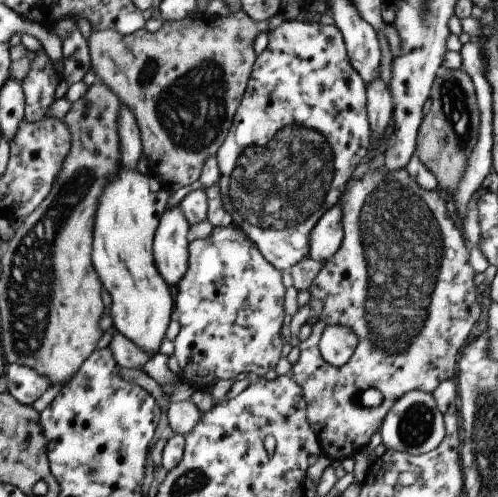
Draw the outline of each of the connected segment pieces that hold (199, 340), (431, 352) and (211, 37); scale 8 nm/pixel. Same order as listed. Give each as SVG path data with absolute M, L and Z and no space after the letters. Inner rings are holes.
M234 224L213 227L208 238L191 239L186 272L173 292L174 319L180 324L180 331L173 341L173 355L180 366L176 376L180 382L189 384L194 391L206 392L218 380L228 380L248 372L264 377L268 370L277 367L284 343L280 332L284 330L286 288L282 285L281 276L282 272L273 267L252 240Z
M384 163L378 168L369 170L361 179L348 183L348 188L341 201L344 231L342 244L338 252L335 252L333 258L323 263L323 267L320 269L318 276L316 276L314 282L312 282L312 286L309 288L312 297L314 296L314 298L320 298L320 300L322 300L323 310L318 321L313 325L310 336L305 341L300 342L300 357L291 370L291 378L302 387L303 397L307 402L307 419L319 440L321 453L328 456L328 458L336 464L346 458L354 457L368 444L368 442L370 442L372 434L381 428L384 417L388 414L394 402L401 396L416 389L432 393L435 388L438 388L438 385L442 381L456 376L457 360L458 356L461 354L461 348L464 346L464 342L468 340L470 330L474 328L474 323L477 322L478 318L480 318L480 314L482 314L480 305L476 301L476 293L478 291L474 283L474 276L476 276L476 273L474 269L472 269L470 263L468 263L469 250L466 246L467 241L463 232L456 227L456 224L450 219L450 216L448 216L448 208L446 208L445 201L444 198L441 198L438 191L423 189L410 176L410 173L406 169L391 171L385 167ZM328 325L347 326L358 336L359 343L352 358L341 367L328 364L319 351L319 342L323 330ZM368 388L375 388L382 393L383 399L380 406L376 406L376 408L364 408L364 406L360 404L360 396L362 396L362 392L368 390Z
M240 9L233 12L227 17L210 14L190 14L190 16L177 20L168 21L158 32L150 32L145 26L133 32L132 34L124 36L116 31L98 31L93 30L88 42L89 53L91 56L91 70L96 74L97 79L103 81L110 87L121 100L122 104L127 105L132 114L134 114L138 130L141 136L141 145L143 154L146 155L148 164L150 165L150 175L155 175L156 178L161 179L161 183L168 191L176 191L182 186L192 184L199 180L201 172L203 171L204 163L207 158L217 154L218 149L222 146L227 132L233 127L233 118L235 112L240 106L244 91L246 90L250 75L256 60L254 53L254 39L262 30L267 30L268 24L266 22L256 22L250 16Z

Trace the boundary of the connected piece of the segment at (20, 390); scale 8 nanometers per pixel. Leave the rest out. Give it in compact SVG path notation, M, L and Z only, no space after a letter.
M7 364L5 376L8 378L9 394L22 404L32 405L51 386L47 376L39 375L26 365Z

